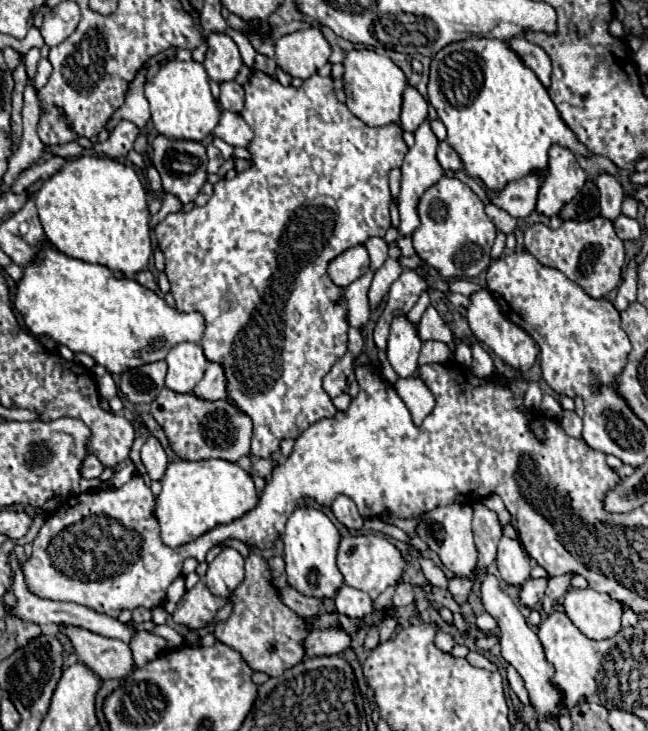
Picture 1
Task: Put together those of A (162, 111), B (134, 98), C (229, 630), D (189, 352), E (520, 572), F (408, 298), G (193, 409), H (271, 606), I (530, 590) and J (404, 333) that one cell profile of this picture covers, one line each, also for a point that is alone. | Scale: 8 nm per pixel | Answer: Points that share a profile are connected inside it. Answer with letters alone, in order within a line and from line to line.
A
B
C H
D
E
F
G
I
J

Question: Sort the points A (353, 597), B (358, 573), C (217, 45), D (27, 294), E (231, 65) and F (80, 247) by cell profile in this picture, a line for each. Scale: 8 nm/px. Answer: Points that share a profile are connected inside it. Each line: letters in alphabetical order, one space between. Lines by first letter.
A
B
C E
D
F

